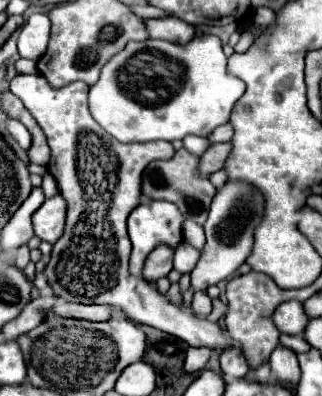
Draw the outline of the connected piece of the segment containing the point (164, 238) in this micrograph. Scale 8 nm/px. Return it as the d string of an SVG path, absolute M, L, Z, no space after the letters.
M142 200L128 216L128 236L132 242L132 254L130 254L130 272L132 276L140 276L144 258L158 248L160 244L168 244L170 248L178 248L182 242L182 222L184 216L180 210L164 200Z

